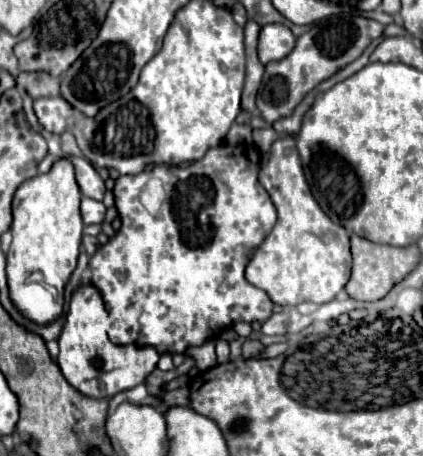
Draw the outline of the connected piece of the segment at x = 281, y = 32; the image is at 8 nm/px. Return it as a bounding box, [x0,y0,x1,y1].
[259,24,295,64]

